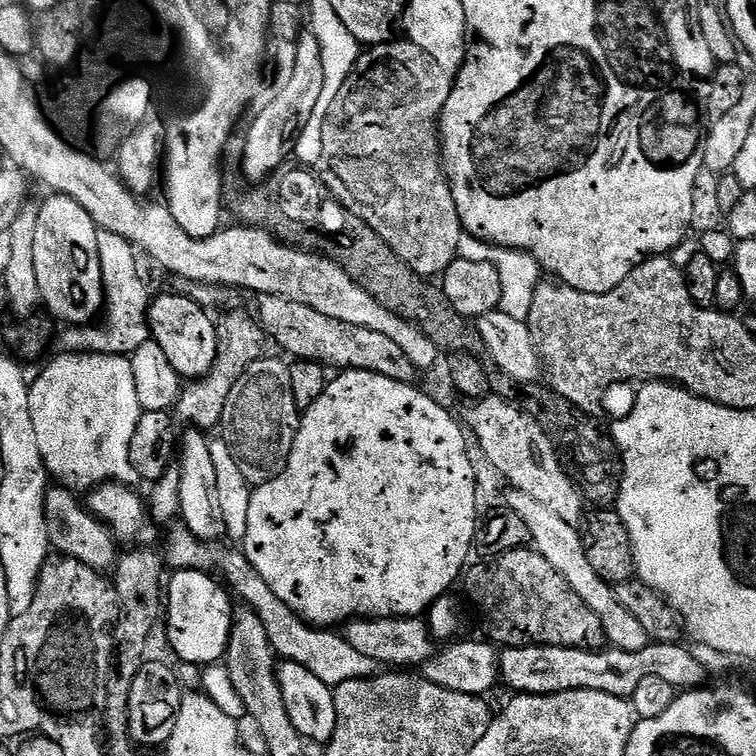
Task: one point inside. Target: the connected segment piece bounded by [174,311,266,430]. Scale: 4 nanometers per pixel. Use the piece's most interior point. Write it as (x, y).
(241, 338)

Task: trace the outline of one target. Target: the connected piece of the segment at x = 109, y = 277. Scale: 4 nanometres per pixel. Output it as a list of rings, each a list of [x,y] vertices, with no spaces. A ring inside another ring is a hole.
[[[103,230],[98,231],[98,262],[102,262],[106,315],[103,317],[104,325],[101,328],[93,327],[88,340],[92,343],[91,347],[102,356],[131,357],[143,343],[150,340],[148,331],[150,295],[148,296],[148,288],[140,277],[136,256],[138,257],[137,249],[126,238]]]

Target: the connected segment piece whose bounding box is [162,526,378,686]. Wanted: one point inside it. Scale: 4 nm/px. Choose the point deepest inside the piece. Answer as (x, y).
(327, 653)

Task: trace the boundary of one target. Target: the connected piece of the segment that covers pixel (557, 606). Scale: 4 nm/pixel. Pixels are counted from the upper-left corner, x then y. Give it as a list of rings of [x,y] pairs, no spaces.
[[[531,547],[519,548],[485,559],[483,562],[485,564],[473,563],[467,569],[462,584],[468,587],[469,598],[484,615],[484,620],[488,623],[486,636],[493,645],[504,648],[528,648],[531,644],[545,644],[593,650],[605,647],[604,631],[598,614],[594,614],[594,610],[590,610],[590,606],[586,606],[586,602],[582,602],[582,598],[574,594],[574,590],[570,590],[570,582],[566,582],[566,578],[562,578],[562,574],[558,574],[558,570],[554,570],[554,566],[550,566],[550,562],[546,562],[546,558],[542,558],[540,552]]]

